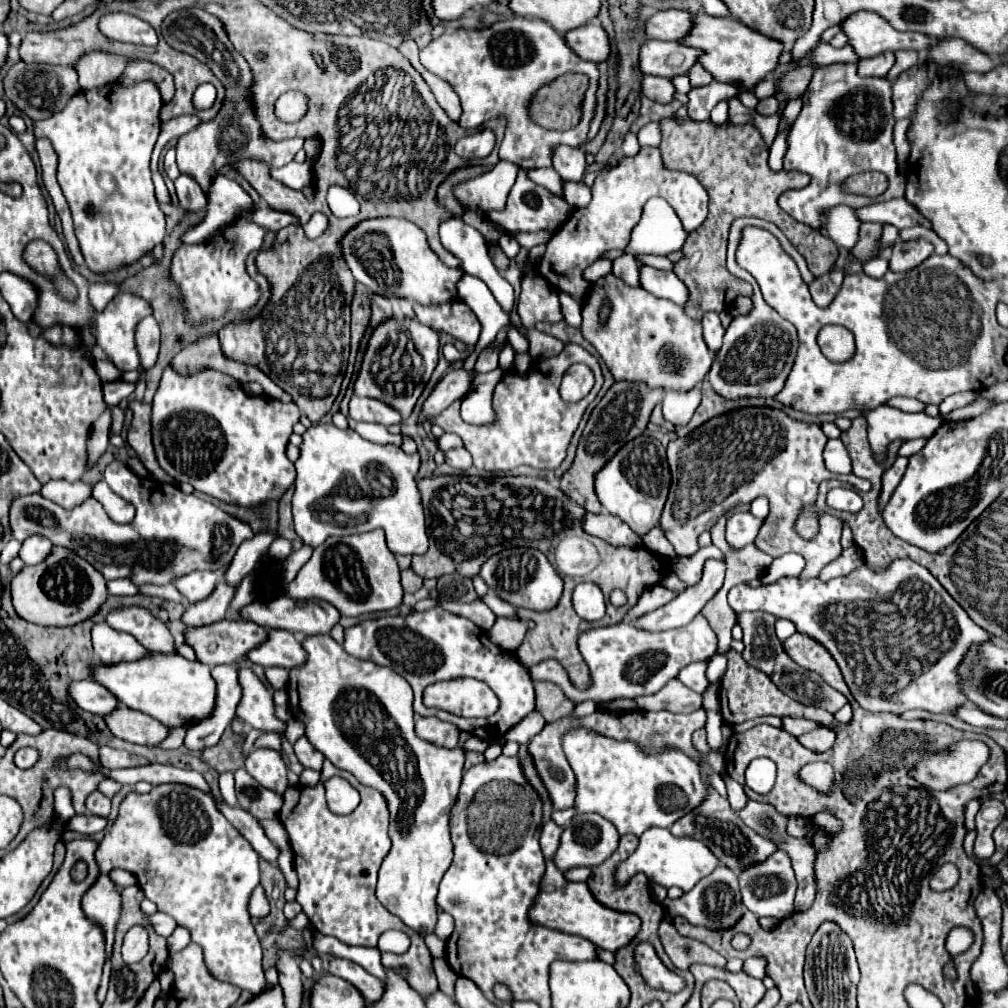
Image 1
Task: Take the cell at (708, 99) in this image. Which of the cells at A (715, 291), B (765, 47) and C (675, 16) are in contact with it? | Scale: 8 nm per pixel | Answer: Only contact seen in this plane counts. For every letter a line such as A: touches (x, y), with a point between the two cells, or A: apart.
A: touches (697, 120)
B: touches (727, 83)
C: apart

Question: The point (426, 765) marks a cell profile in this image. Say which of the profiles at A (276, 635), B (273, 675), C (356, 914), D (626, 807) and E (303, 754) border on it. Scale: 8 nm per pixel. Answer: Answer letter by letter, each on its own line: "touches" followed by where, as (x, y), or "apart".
A: touches (306, 656)
B: touches (287, 679)
C: touches (390, 840)
D: apart
E: touches (314, 746)

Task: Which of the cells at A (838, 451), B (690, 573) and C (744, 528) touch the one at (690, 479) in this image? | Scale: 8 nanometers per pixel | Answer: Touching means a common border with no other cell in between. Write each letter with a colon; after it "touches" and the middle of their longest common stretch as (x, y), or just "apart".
A: touches (827, 467)
B: touches (688, 556)
C: touches (758, 531)

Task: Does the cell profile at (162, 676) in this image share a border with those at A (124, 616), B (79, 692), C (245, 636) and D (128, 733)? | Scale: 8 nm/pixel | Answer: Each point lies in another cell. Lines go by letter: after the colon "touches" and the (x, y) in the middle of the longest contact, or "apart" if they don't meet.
A: touches (163, 653)
B: touches (108, 689)
C: touches (204, 663)
D: touches (146, 714)

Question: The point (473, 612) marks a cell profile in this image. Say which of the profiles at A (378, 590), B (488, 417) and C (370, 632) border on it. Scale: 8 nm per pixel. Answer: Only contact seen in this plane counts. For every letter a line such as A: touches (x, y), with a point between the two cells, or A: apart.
A: apart
B: apart
C: touches (462, 616)

